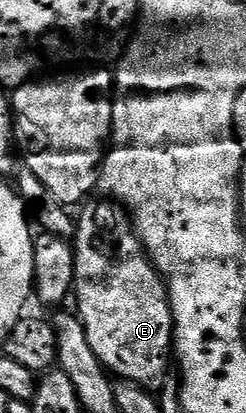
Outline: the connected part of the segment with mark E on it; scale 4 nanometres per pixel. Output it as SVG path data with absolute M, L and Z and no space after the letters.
M112 201L93 202L86 202L75 219L75 314L87 333L87 345L110 376L146 389L160 388L170 374L169 359L171 363L175 351L169 291L137 238L125 208Z

